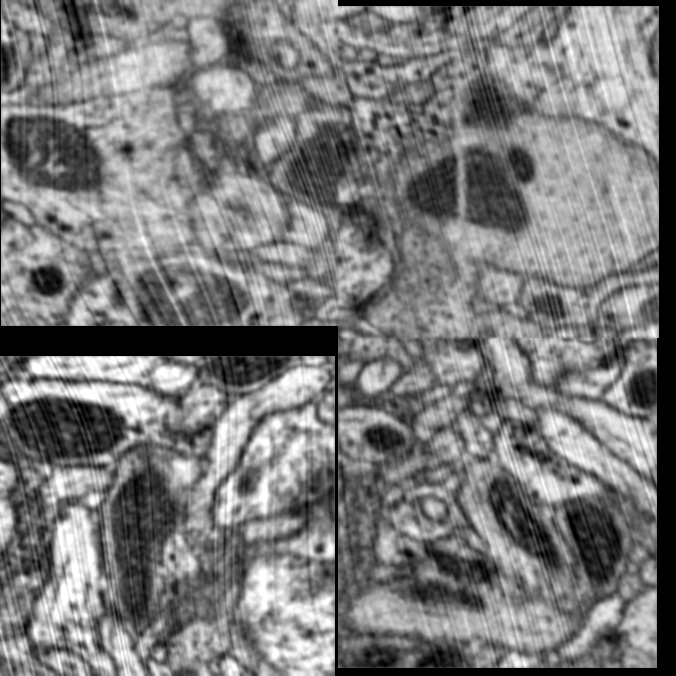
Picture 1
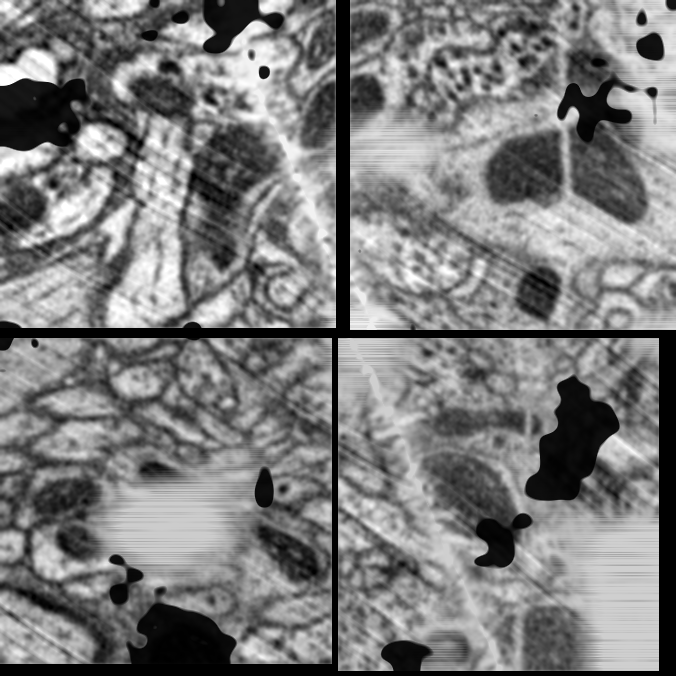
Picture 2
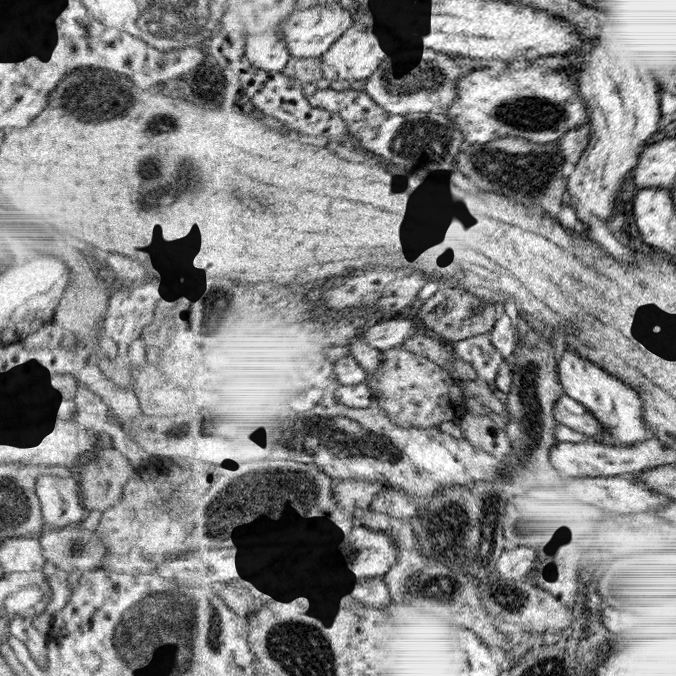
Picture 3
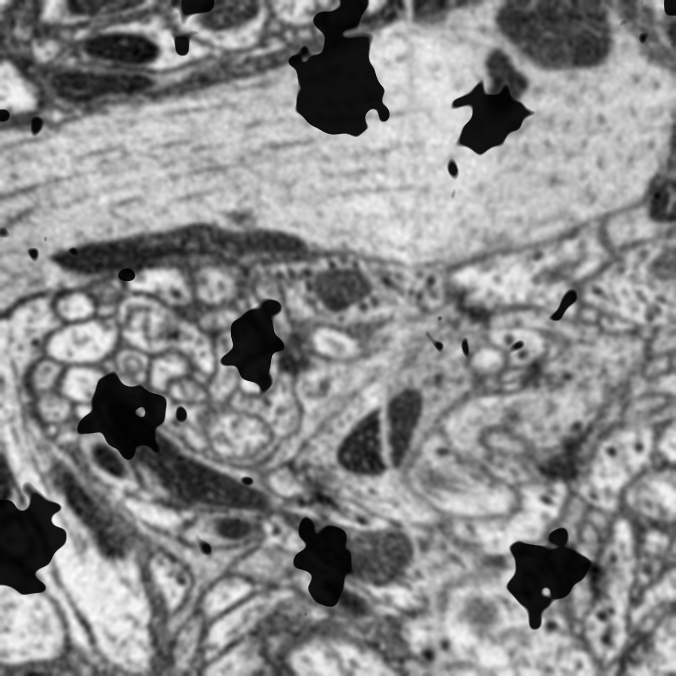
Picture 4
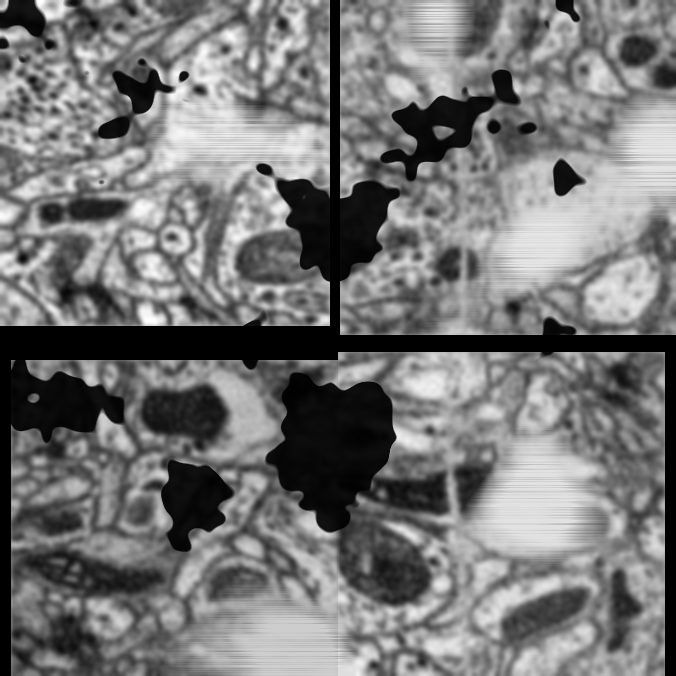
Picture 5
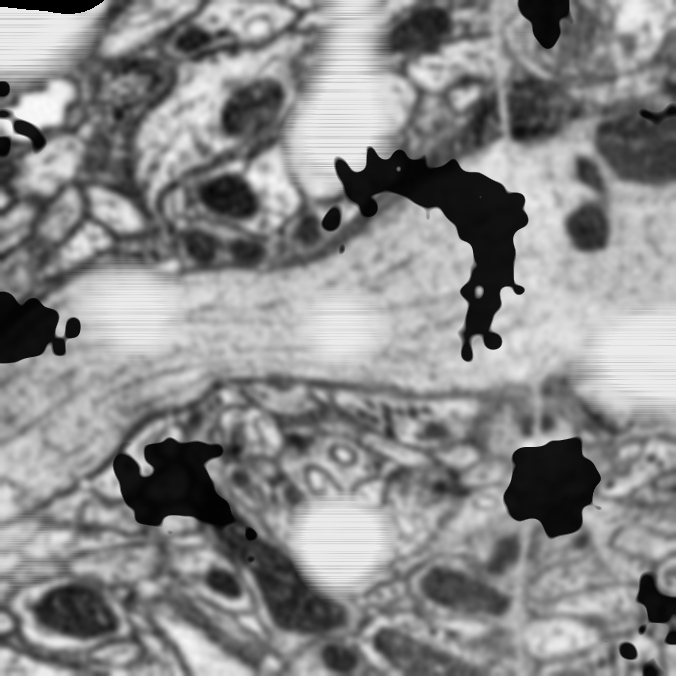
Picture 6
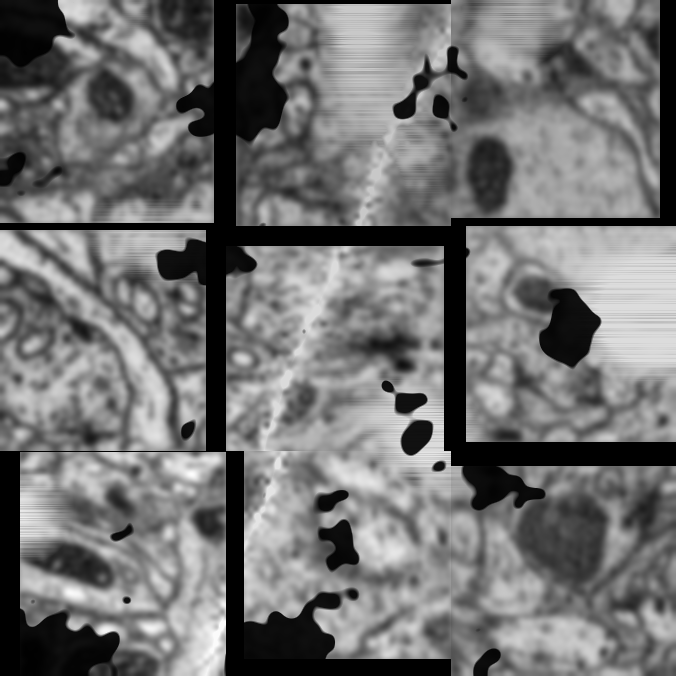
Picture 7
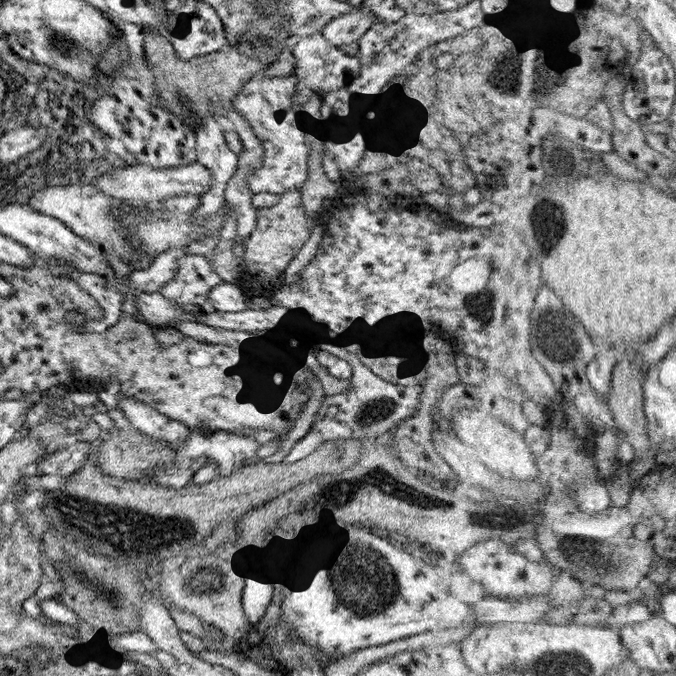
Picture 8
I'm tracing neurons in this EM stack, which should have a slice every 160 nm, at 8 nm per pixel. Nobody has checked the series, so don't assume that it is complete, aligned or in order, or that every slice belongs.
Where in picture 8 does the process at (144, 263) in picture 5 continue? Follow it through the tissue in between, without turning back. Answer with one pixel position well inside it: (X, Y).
(227, 298)

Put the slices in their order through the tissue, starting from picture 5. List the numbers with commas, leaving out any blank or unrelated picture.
5, 8, 7, 1, 2, 3, 6, 4

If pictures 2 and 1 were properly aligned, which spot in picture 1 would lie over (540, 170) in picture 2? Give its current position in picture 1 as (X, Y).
(438, 191)

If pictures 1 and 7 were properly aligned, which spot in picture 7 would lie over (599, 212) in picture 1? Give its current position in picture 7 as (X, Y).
(582, 195)

